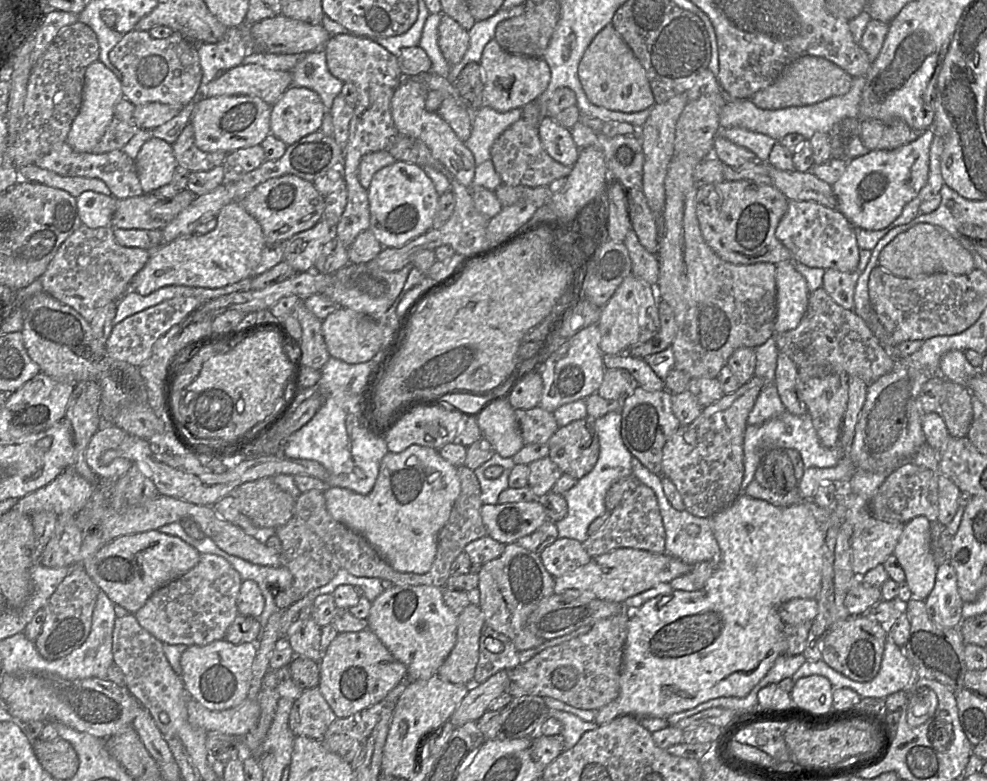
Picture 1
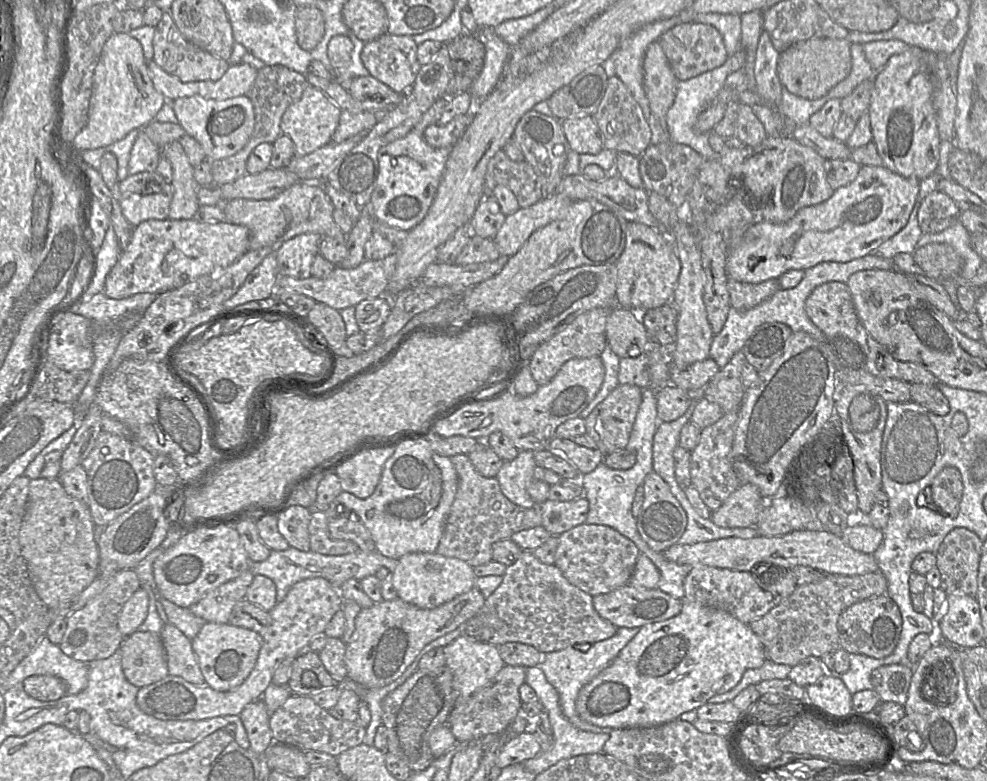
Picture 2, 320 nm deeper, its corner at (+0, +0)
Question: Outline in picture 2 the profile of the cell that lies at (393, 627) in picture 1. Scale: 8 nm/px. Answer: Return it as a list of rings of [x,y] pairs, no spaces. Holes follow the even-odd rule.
[[[408,553],[398,559],[392,583],[398,598],[422,609],[436,608],[475,587],[474,569],[463,560],[433,553]]]

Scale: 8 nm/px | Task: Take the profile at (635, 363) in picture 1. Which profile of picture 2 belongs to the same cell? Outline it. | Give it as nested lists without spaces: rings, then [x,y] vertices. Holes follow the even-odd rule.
[[[711,358],[695,362],[684,370],[671,363],[670,384],[685,390],[692,400],[704,397],[704,389],[709,381],[720,371],[718,364]]]

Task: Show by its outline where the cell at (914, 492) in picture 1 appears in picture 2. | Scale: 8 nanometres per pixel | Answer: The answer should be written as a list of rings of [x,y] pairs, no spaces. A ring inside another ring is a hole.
[[[943,468],[933,479],[930,491],[941,513],[949,516],[958,514],[963,486],[960,482],[960,474],[955,468]]]

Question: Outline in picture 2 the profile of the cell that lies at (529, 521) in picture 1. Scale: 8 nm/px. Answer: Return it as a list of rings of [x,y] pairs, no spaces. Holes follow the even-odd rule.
[[[586,498],[571,501],[546,500],[537,504],[542,516],[541,526],[552,535],[560,534],[586,523],[589,502]]]

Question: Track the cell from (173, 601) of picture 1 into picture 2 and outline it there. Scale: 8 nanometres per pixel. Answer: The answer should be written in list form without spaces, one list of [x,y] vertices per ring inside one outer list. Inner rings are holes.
[[[250,570],[244,571],[235,579],[208,592],[200,601],[191,605],[189,610],[206,622],[229,623],[233,608],[245,599],[253,578]]]

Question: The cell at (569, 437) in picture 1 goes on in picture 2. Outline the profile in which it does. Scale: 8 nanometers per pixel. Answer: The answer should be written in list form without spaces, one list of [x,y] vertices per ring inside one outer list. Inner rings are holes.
[[[631,384],[618,385],[585,419],[586,435],[595,441],[604,455],[626,448],[635,418],[642,401],[643,389]]]

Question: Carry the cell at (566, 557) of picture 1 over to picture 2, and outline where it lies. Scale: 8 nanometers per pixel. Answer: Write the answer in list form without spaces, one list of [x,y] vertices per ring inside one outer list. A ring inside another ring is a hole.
[[[580,524],[559,536],[555,565],[574,586],[592,597],[609,593],[631,580],[640,551],[615,529],[596,524]]]

